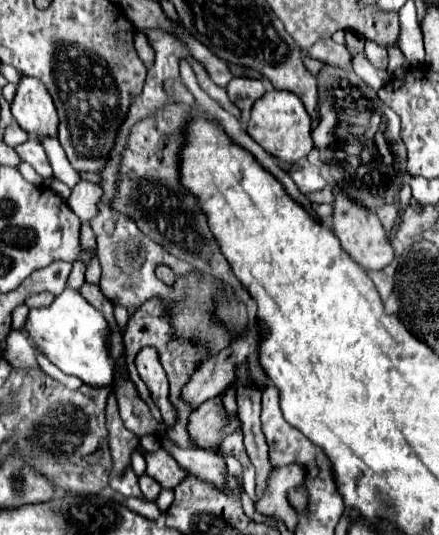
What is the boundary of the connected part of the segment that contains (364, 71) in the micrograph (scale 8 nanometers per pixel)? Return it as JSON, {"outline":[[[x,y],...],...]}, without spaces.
{"outline":[[[361,51],[361,53],[351,53],[351,65],[353,65],[353,71],[355,71],[365,83],[369,83],[373,89],[381,89],[381,87],[389,81],[387,71],[375,69],[375,67],[367,61],[367,57],[365,57],[363,51]]]}

